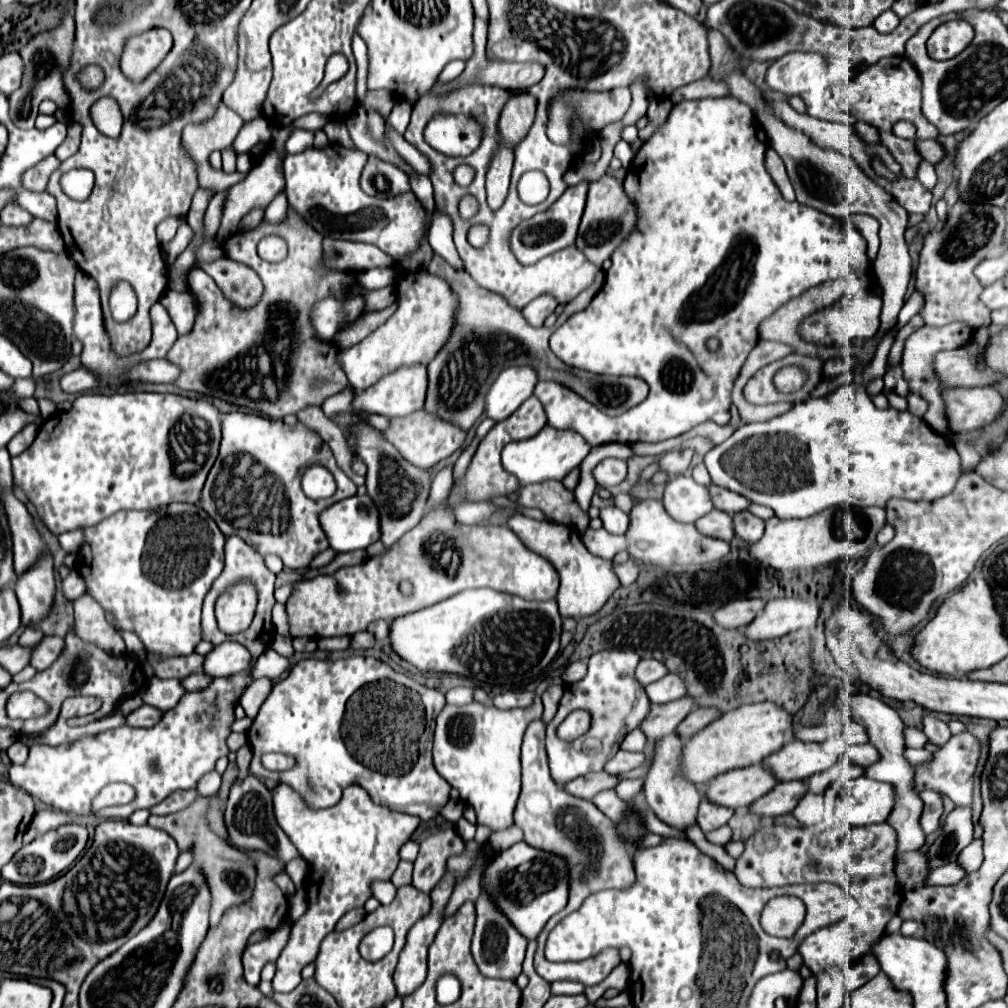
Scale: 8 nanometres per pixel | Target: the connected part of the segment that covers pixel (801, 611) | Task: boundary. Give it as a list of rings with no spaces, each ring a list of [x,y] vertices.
[[[776,598],[766,602],[760,616],[756,616],[746,628],[748,640],[774,640],[788,632],[802,628],[804,624],[818,620],[818,606],[798,598]]]

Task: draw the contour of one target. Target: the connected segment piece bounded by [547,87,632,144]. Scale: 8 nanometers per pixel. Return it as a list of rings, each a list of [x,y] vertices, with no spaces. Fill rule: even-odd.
[[[619,87],[610,92],[566,92],[563,96],[554,98],[549,109],[549,121],[547,124],[547,135],[556,144],[568,144],[568,130],[572,116],[578,116],[584,124],[588,124],[594,132],[602,130],[606,124],[622,119],[632,102],[632,95],[629,87]],[[624,92],[624,94],[622,94]]]

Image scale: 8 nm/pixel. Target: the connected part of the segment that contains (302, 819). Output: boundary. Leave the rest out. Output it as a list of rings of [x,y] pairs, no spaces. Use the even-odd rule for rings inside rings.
[[[278,784],[274,790],[274,814],[280,828],[290,836],[300,856],[310,864],[309,888],[306,888],[308,910],[292,924],[288,944],[276,960],[276,976],[272,980],[276,992],[290,992],[300,984],[300,972],[316,960],[320,942],[330,934],[348,910],[364,906],[372,896],[372,880],[390,880],[400,858],[398,850],[410,840],[420,824],[420,818],[382,808],[372,802],[368,792],[358,784],[344,788],[342,800],[332,808],[312,810],[300,794],[288,784]]]

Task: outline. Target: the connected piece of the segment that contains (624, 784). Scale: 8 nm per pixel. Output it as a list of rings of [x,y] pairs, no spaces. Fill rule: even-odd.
[[[636,778],[636,780],[622,780],[616,786],[616,792],[618,792],[618,796],[622,800],[636,800],[642,794],[642,786],[644,786],[644,782],[640,778]]]

